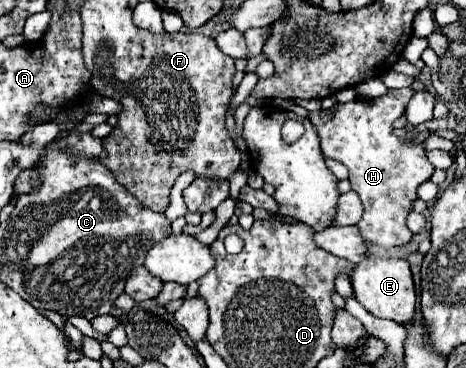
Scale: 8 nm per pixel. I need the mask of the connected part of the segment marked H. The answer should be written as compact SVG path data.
M411 88L389 90L389 94L379 100L335 104L329 112L319 110L309 114L309 120L321 138L321 152L349 170L351 190L355 190L363 202L363 218L357 222L361 238L383 248L405 246L411 240L413 234L407 228L405 218L413 210L417 188L427 182L435 170L425 152L429 134L415 134L417 142L405 142L393 134L393 122L403 114L413 94Z

